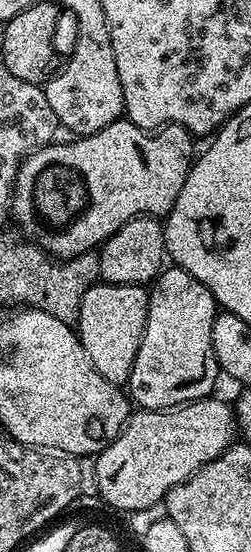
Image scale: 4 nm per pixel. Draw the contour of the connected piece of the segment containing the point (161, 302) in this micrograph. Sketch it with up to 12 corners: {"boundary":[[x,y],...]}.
{"boundary":[[185,269],[151,282],[126,386],[141,410],[215,390],[214,295]]}

